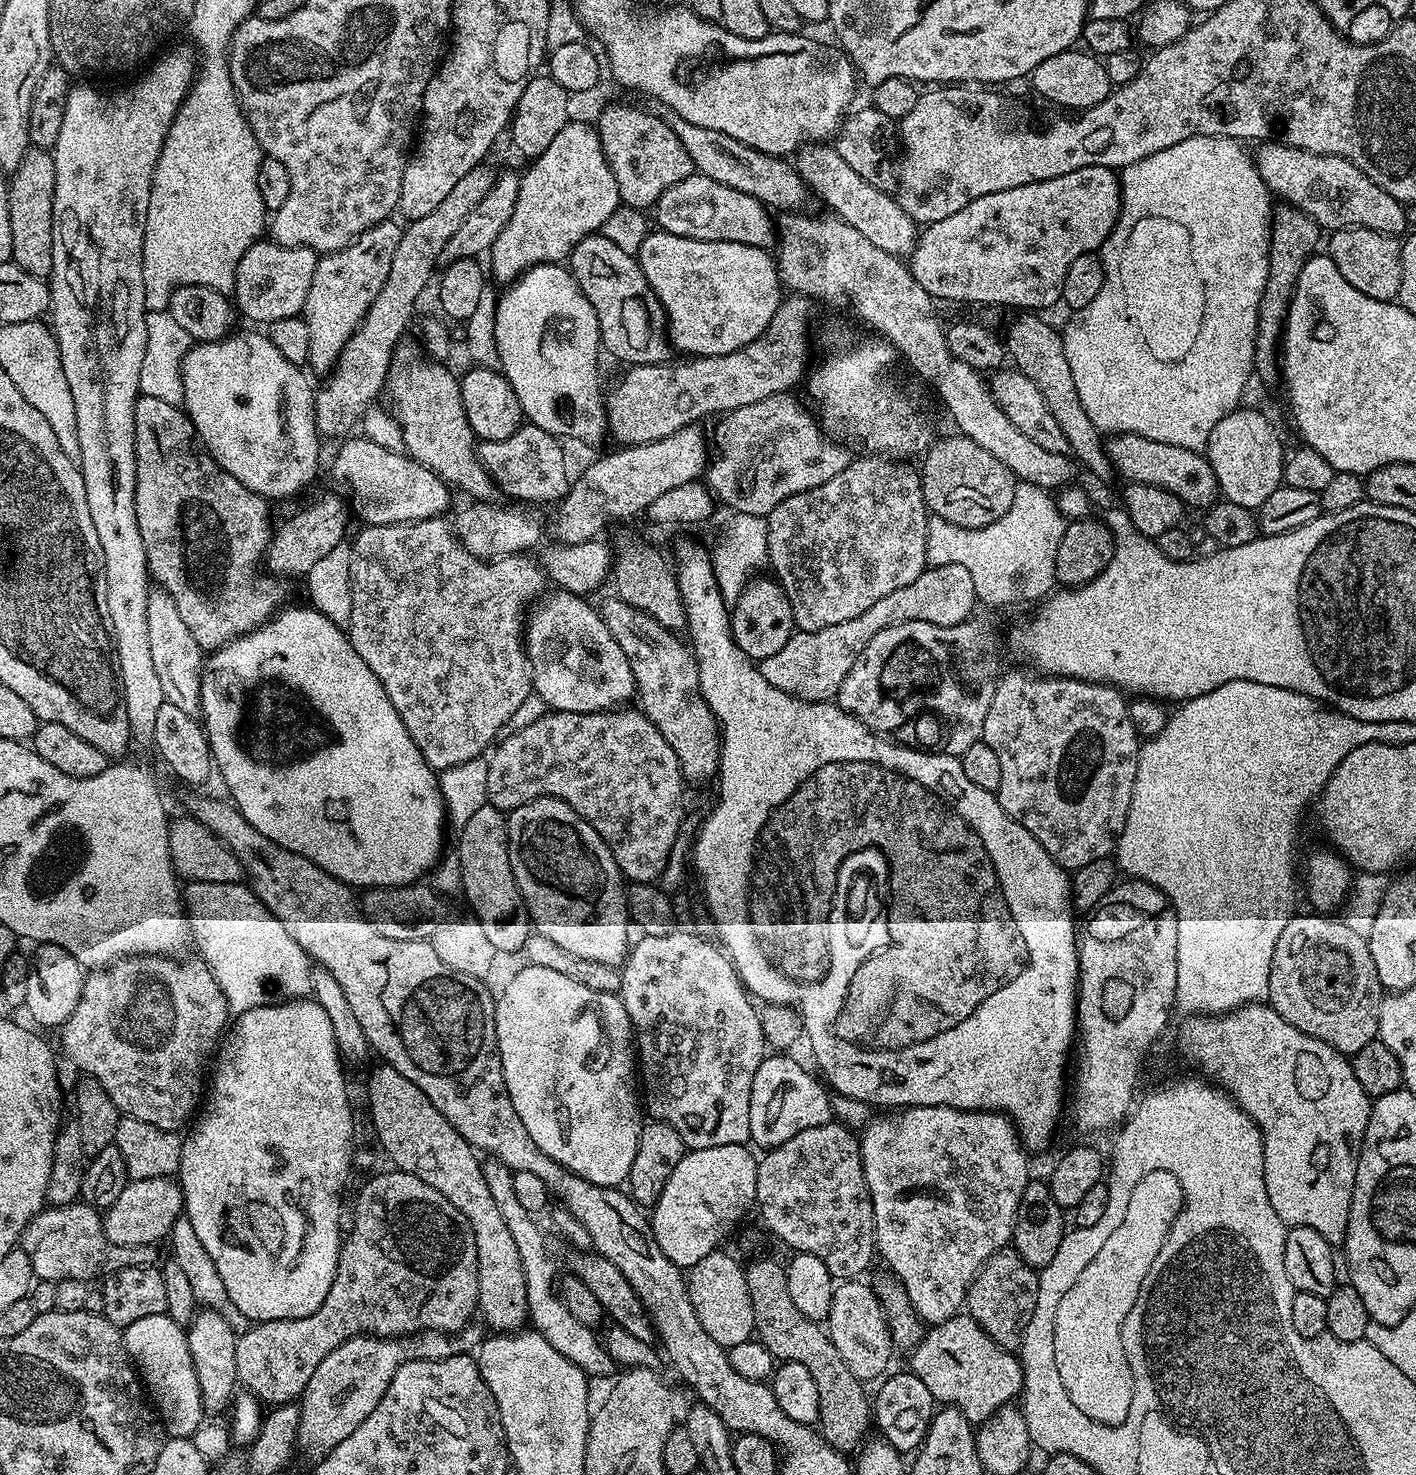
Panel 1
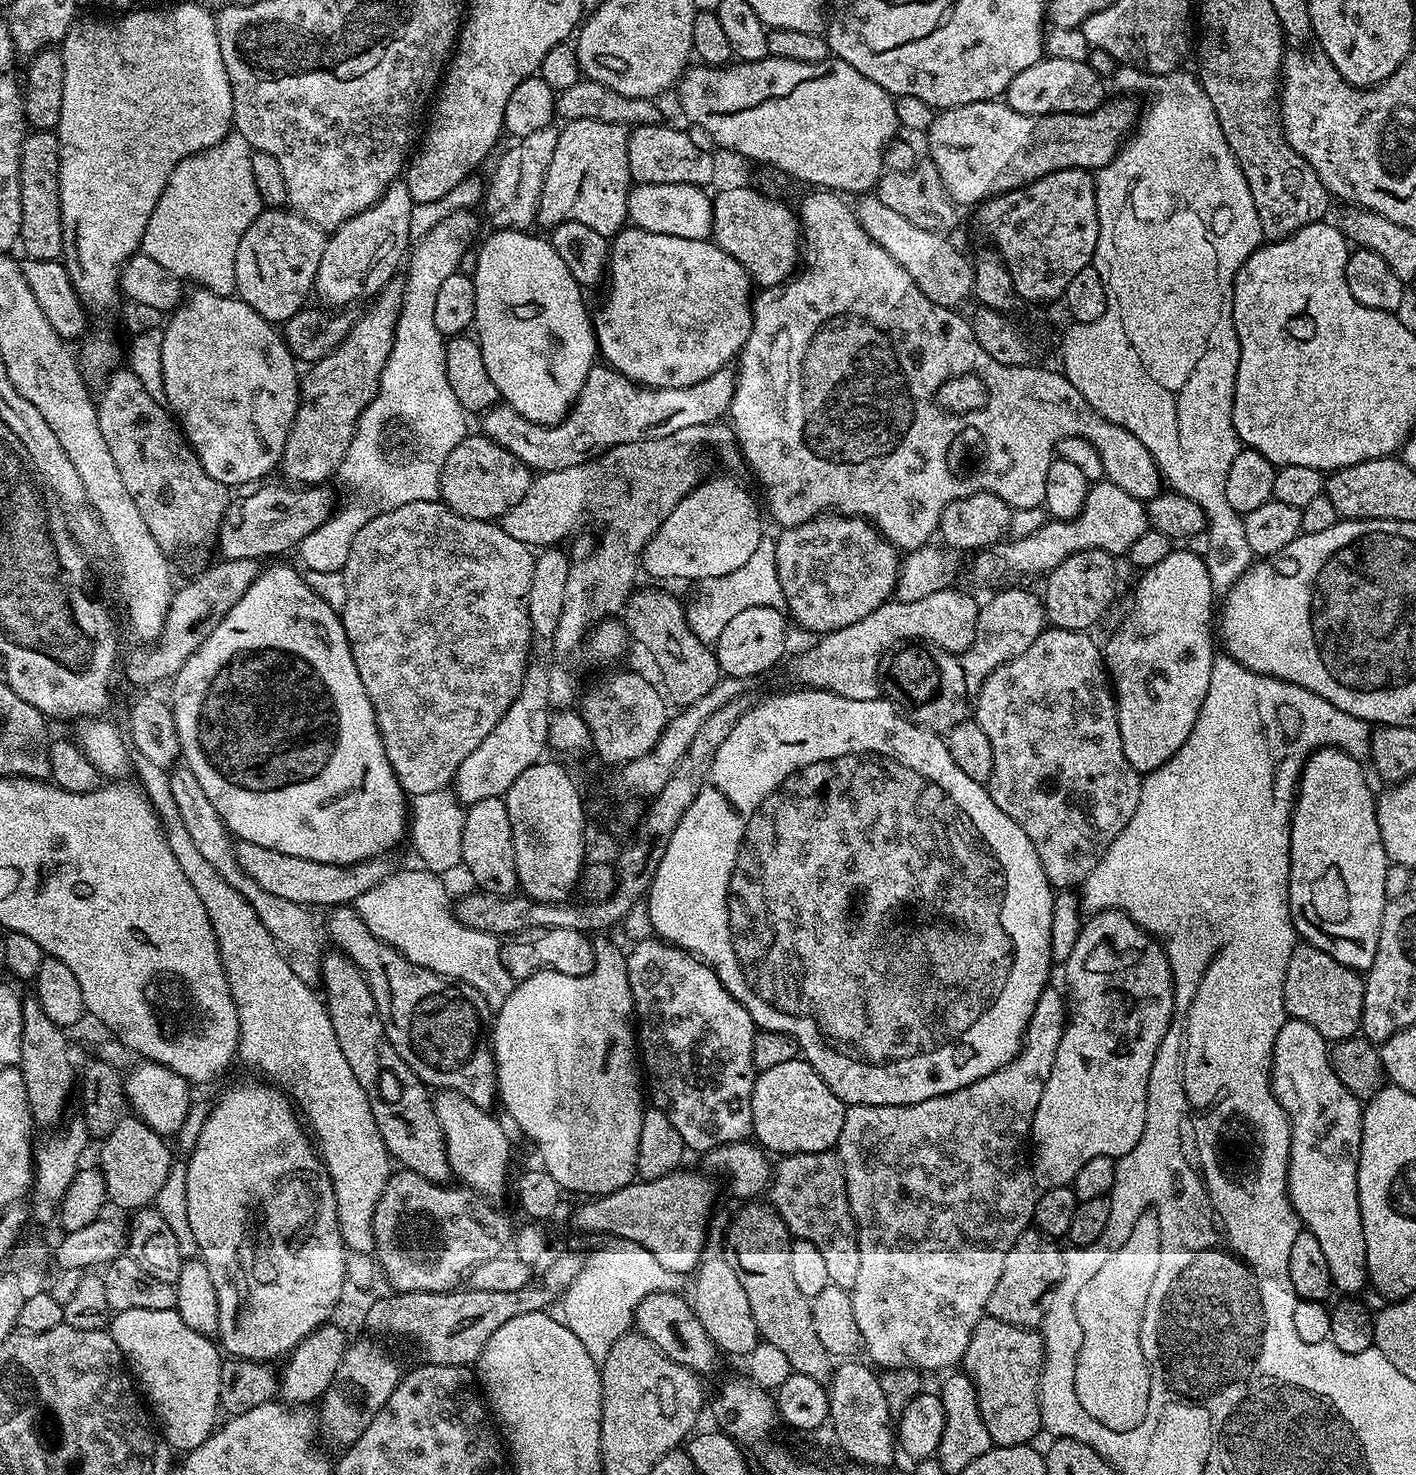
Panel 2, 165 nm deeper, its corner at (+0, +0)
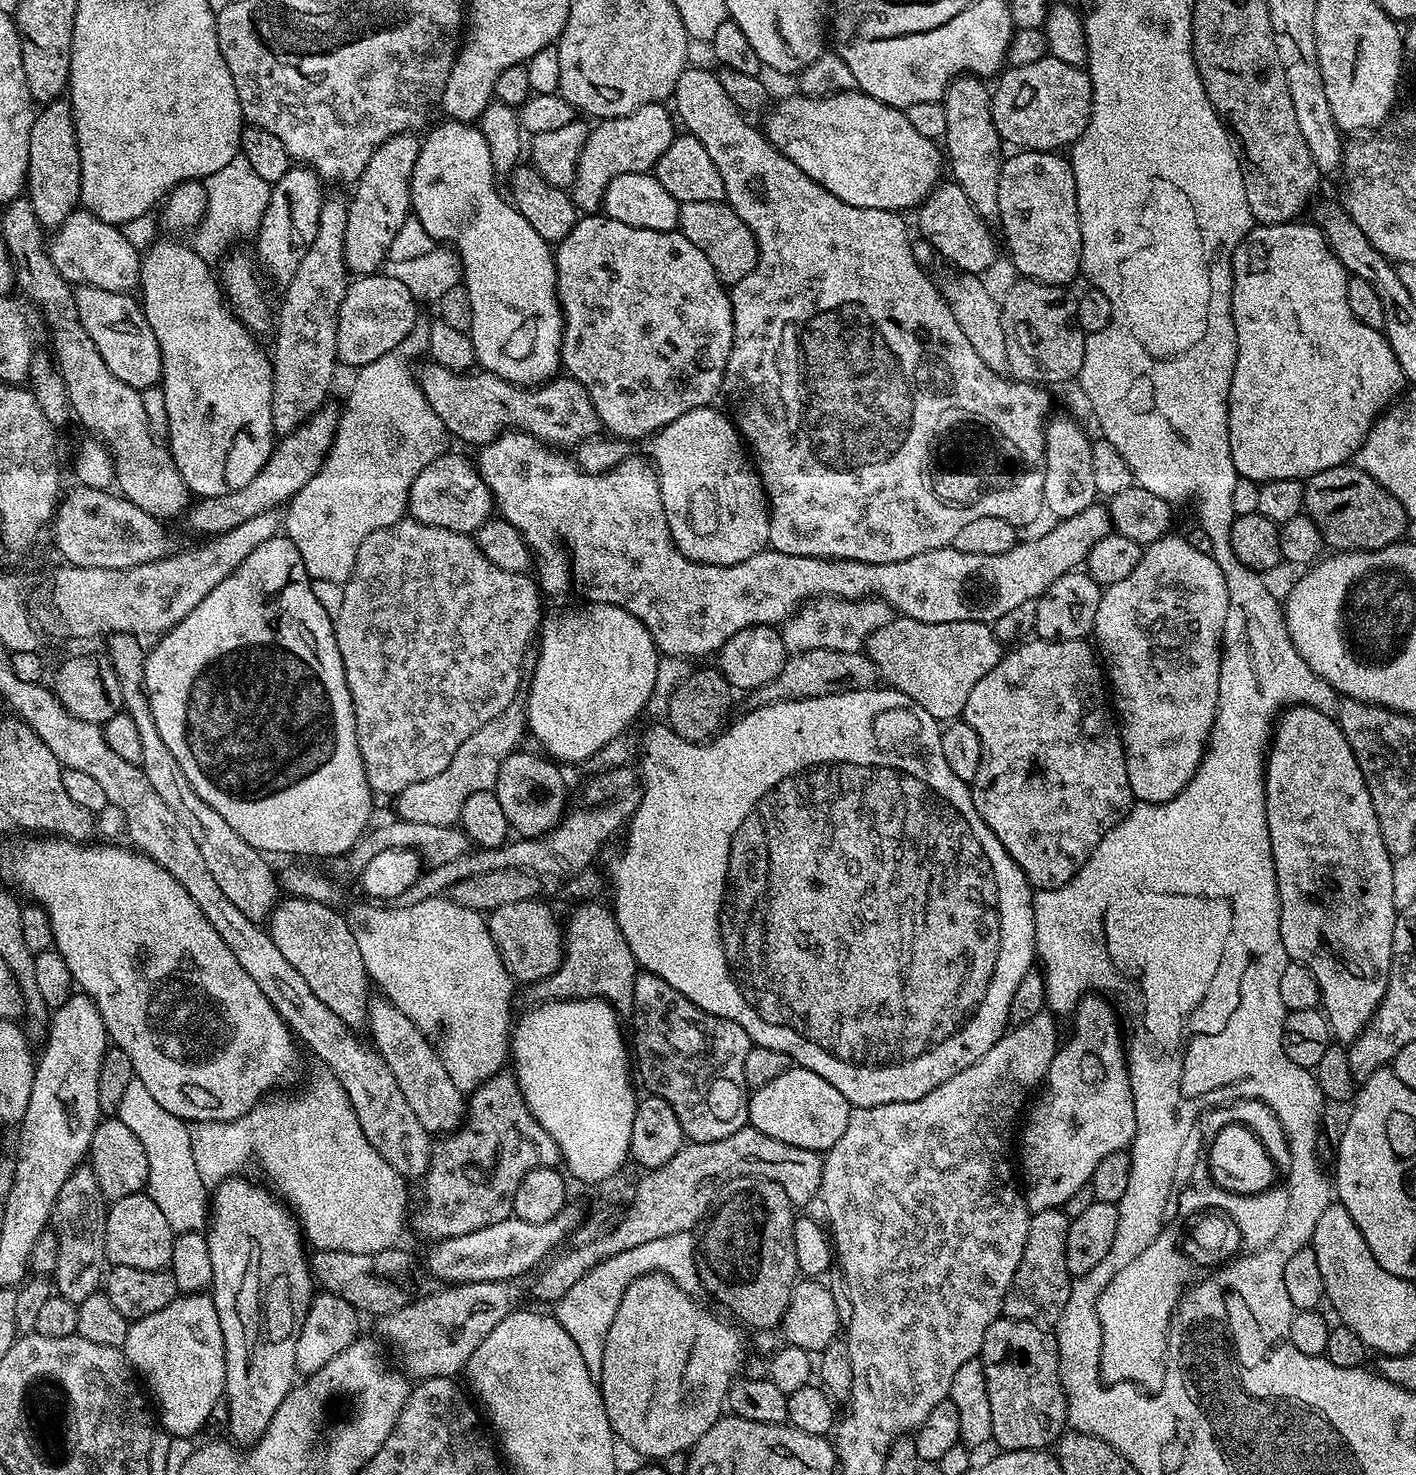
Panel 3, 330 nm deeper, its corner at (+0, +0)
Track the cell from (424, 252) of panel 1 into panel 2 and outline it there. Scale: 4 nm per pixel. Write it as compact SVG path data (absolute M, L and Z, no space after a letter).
M394 278L375 296L371 297L364 316L356 316L352 328L346 338L326 358L315 361L307 373L303 373L300 382L300 405L296 411L294 422L288 431L286 446L282 450L282 458L278 465L279 471L284 471L283 479L296 486L320 486L328 479L333 479L339 469L342 458L354 438L354 430L360 421L360 415L370 406L374 394L378 394L378 382L386 360L394 346L395 327L398 326L399 311L402 310L404 280Z

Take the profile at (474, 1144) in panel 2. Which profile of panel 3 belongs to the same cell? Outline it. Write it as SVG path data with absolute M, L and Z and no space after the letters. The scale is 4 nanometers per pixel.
M387 998L369 999L368 1019L366 1021L366 1032L372 1035L371 1047L379 1052L381 1058L390 1066L390 1074L394 1074L394 1082L398 1082L398 1090L402 1090L406 1103L418 1122L430 1134L447 1134L455 1132L464 1122L466 1115L465 1093L454 1086L450 1074L446 1074L446 1066L442 1066L440 1053L434 1047L429 1037L402 1010L388 1001Z

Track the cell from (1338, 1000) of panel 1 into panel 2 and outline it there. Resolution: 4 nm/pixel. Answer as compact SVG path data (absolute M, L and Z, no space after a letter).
M1301 943L1292 952L1284 983L1284 1010L1293 1020L1314 1026L1329 1042L1348 1040L1360 1032L1364 1009L1365 977L1350 966L1342 966L1322 950Z

